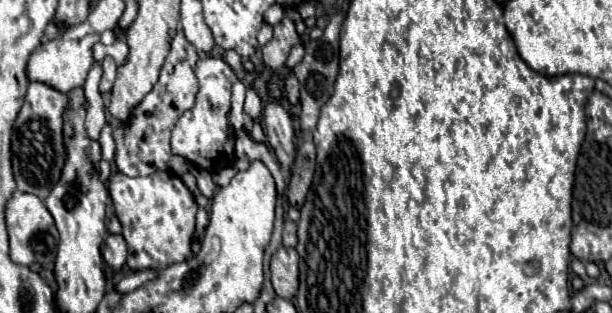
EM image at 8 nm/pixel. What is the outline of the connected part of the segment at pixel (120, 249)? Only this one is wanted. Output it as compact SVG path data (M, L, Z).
M109 235L105 239L105 243L101 245L101 255L103 255L103 259L105 259L107 265L111 265L113 269L121 269L121 265L127 259L125 239L121 235Z

